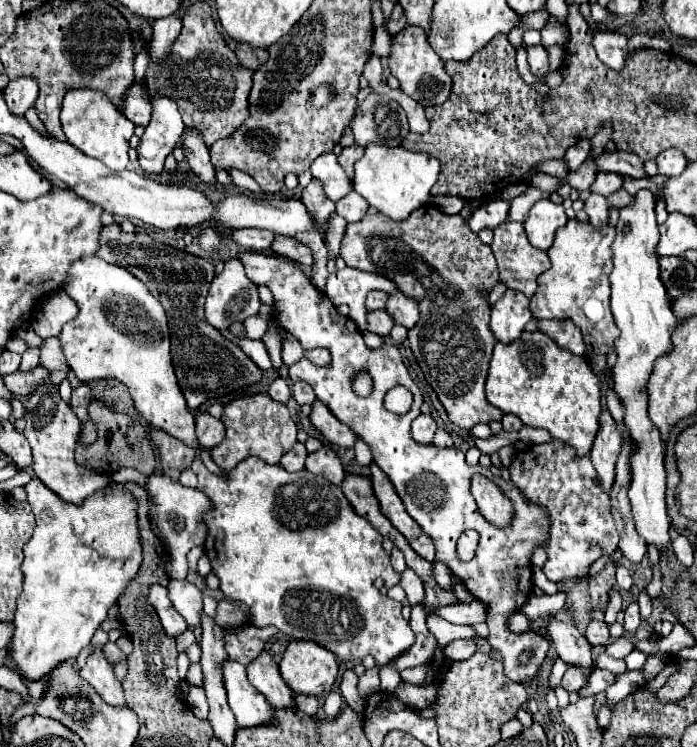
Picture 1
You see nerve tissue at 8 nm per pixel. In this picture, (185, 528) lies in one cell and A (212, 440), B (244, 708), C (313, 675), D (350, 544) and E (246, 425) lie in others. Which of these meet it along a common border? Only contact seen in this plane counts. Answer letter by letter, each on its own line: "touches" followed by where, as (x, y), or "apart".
A: apart
B: apart
C: apart
D: touches (204, 512)
E: apart

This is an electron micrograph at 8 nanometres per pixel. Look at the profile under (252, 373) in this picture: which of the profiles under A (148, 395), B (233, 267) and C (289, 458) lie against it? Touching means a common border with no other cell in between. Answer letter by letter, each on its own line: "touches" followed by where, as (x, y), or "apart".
A: touches (167, 322)
B: touches (203, 306)
C: apart

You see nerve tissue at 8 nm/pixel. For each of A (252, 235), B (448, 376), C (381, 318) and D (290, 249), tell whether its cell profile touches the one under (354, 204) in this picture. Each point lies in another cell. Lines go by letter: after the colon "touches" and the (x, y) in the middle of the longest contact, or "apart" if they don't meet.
A: apart
B: touches (359, 220)
C: apart
D: apart

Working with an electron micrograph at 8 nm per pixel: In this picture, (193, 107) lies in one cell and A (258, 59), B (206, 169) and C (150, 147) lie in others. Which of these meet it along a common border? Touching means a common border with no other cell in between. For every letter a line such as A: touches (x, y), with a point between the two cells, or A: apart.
A: touches (241, 64)
B: touches (200, 135)
C: touches (176, 105)

